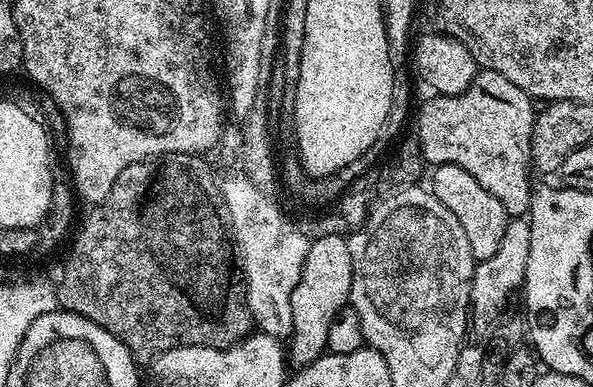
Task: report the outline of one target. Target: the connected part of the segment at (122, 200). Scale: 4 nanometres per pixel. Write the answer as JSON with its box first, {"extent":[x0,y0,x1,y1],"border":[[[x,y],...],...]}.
{"extent":[55,152,253,362],"border":[[[170,152],[162,156],[154,156],[150,160],[139,160],[122,174],[114,182],[110,194],[98,205],[91,209],[92,212],[80,224],[80,229],[75,229],[76,241],[68,252],[68,261],[60,272],[60,284],[55,285],[57,302],[59,307],[66,312],[73,312],[82,318],[90,318],[98,326],[110,330],[119,338],[126,347],[131,350],[132,355],[140,362],[151,362],[164,352],[175,348],[230,348],[233,344],[239,344],[245,336],[253,331],[252,315],[248,309],[248,289],[246,281],[238,271],[238,260],[234,255],[234,240],[230,235],[229,225],[225,217],[216,213],[217,206],[221,203],[221,185],[212,177],[212,172],[204,168],[199,155],[186,152]]]}

